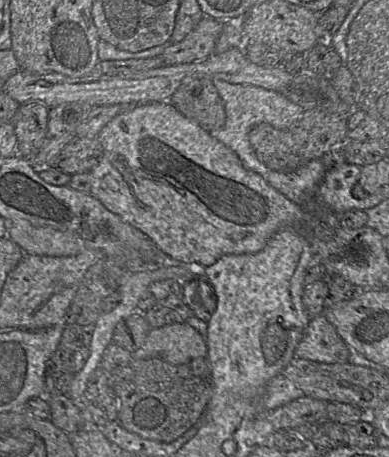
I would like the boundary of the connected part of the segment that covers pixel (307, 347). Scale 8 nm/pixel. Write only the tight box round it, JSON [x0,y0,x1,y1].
[295,315,352,363]

